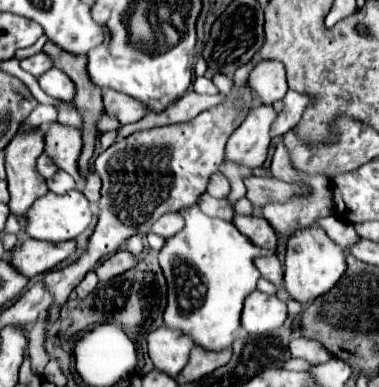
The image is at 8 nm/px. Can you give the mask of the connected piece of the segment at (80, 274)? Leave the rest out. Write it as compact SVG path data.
M234 86L234 90L226 96L222 104L204 110L190 122L134 132L128 138L114 142L96 158L94 172L102 178L98 224L90 238L86 254L82 254L74 264L64 266L62 270L54 270L52 274L44 274L42 278L44 288L52 294L52 304L46 310L48 324L58 320L60 308L66 304L70 292L80 284L86 272L98 264L102 256L114 254L128 236L146 232L160 216L168 212L178 212L198 200L198 196L206 190L210 176L218 170L220 162L224 162L226 142L232 130L238 128L244 120L234 110L232 98L236 96L244 98L248 110L252 102L250 88Z

